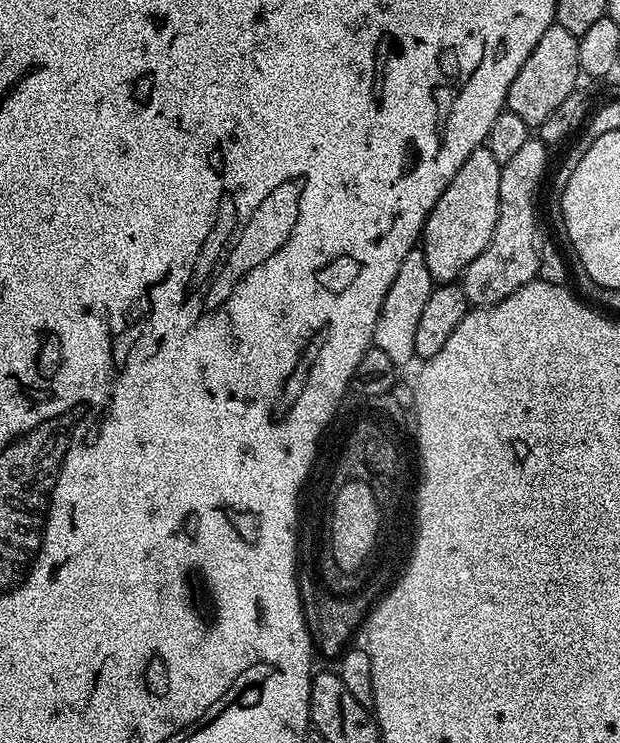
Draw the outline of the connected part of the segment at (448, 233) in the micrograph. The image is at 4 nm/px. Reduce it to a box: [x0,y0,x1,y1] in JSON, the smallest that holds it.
[422,146,501,285]

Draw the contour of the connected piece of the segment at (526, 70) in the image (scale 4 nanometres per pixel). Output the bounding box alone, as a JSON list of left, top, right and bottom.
[507,22,582,126]

